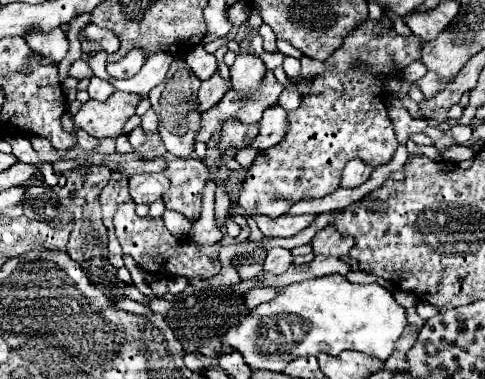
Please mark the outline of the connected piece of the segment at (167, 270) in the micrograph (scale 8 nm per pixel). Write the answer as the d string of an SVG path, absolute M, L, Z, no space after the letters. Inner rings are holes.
M128 201L118 205L118 211L114 213L114 229L116 229L116 237L120 241L120 247L124 253L132 255L134 261L148 273L156 273L162 277L214 277L220 273L220 261L218 261L218 253L220 253L220 245L212 245L212 247L198 247L194 245L188 237L174 237L166 227L164 221L158 217L138 217L134 211L136 203Z

